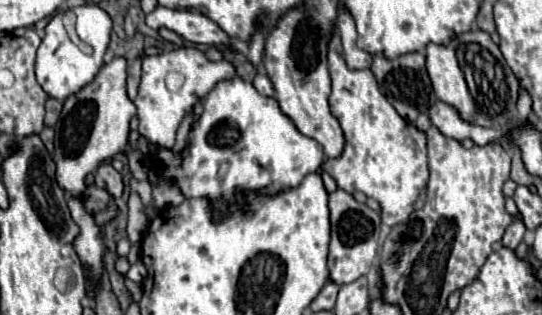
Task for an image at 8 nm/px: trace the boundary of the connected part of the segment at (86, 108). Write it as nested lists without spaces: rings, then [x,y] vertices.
[[[113,57],[113,61],[109,61],[109,63],[105,63],[105,65],[103,65],[103,67],[101,67],[101,71],[99,71],[99,75],[97,75],[97,77],[95,77],[95,79],[93,79],[93,83],[89,83],[89,85],[87,85],[87,87],[83,87],[83,89],[81,89],[81,91],[77,91],[77,93],[75,93],[75,95],[69,95],[69,97],[67,97],[67,99],[65,99],[65,103],[63,103],[63,109],[61,109],[61,117],[59,117],[59,121],[57,121],[57,125],[55,125],[55,127],[53,127],[53,129],[55,129],[55,151],[53,151],[53,159],[55,159],[55,163],[57,163],[57,181],[59,181],[59,185],[61,185],[61,187],[63,187],[63,189],[65,189],[65,191],[67,191],[67,193],[71,193],[71,195],[75,195],[75,197],[77,197],[77,195],[81,195],[81,193],[83,193],[83,191],[85,191],[85,177],[87,177],[87,175],[89,175],[89,173],[93,173],[93,171],[95,171],[95,169],[97,169],[97,167],[99,167],[99,165],[101,165],[101,163],[105,163],[105,161],[109,161],[109,159],[113,159],[113,157],[115,157],[115,155],[119,155],[119,153],[125,153],[125,155],[127,155],[127,157],[129,157],[129,169],[131,169],[131,175],[133,175],[133,177],[135,177],[135,179],[139,179],[139,181],[148,181],[148,182],[149,182],[149,183],[150,183],[150,185],[151,185],[151,187],[152,187],[152,189],[153,189],[153,190],[152,190],[152,197],[153,197],[153,201],[155,201],[155,202],[153,202],[153,203],[155,203],[155,209],[158,209],[158,210],[157,210],[157,211],[158,211],[158,212],[159,212],[159,211],[165,211],[165,210],[164,210],[164,209],[167,209],[167,208],[169,208],[169,207],[172,207],[172,206],[173,206],[173,207],[175,207],[175,206],[177,206],[177,205],[180,205],[180,203],[182,203],[182,202],[183,202],[183,201],[184,201],[184,200],[185,200],[185,197],[184,197],[184,196],[183,196],[183,195],[182,195],[182,193],[180,193],[180,190],[179,190],[179,189],[178,189],[178,188],[177,188],[177,187],[176,187],[176,186],[175,186],[175,185],[174,185],[174,184],[173,184],[173,187],[172,187],[172,184],[170,184],[170,183],[165,183],[165,184],[161,184],[161,185],[153,185],[153,183],[151,183],[151,182],[150,182],[150,181],[149,181],[149,176],[148,176],[148,170],[149,170],[149,169],[148,169],[148,167],[147,167],[147,163],[145,163],[145,157],[143,157],[143,155],[141,155],[141,153],[139,153],[139,151],[137,151],[137,149],[133,149],[133,147],[131,147],[131,145],[129,145],[129,121],[131,121],[131,117],[133,117],[133,115],[135,115],[135,113],[137,113],[137,109],[135,109],[135,103],[133,103],[133,101],[131,101],[131,99],[129,99],[129,97],[127,97],[127,83],[125,83],[125,81],[127,81],[127,61],[125,61],[125,59],[123,59],[123,57]]]

